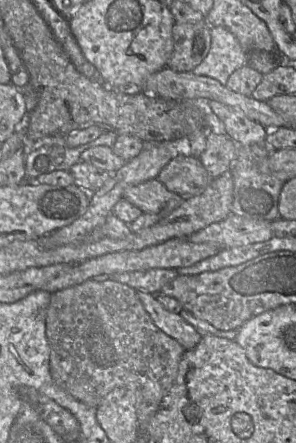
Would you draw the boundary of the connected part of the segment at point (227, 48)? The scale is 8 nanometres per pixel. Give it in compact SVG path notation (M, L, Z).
M212 26L210 31L209 53L193 70L193 73L213 78L226 86L231 74L247 65L247 53L236 37L226 28Z

